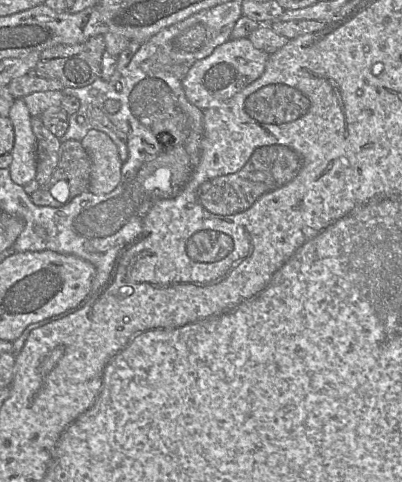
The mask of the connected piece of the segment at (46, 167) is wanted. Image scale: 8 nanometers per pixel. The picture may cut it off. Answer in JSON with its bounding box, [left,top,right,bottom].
[23,117,61,195]

